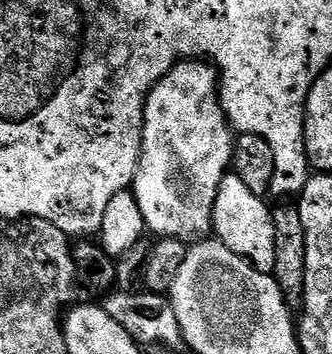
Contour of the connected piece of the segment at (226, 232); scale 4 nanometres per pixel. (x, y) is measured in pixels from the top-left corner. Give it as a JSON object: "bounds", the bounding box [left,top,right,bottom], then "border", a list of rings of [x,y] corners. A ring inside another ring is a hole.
{"bounds":[212,173,274,275],"border":[[[234,173],[222,181],[218,189],[218,201],[214,201],[212,230],[215,238],[234,253],[238,253],[254,269],[271,275],[274,269],[274,221],[273,208],[264,204],[265,200],[252,192]]]}

